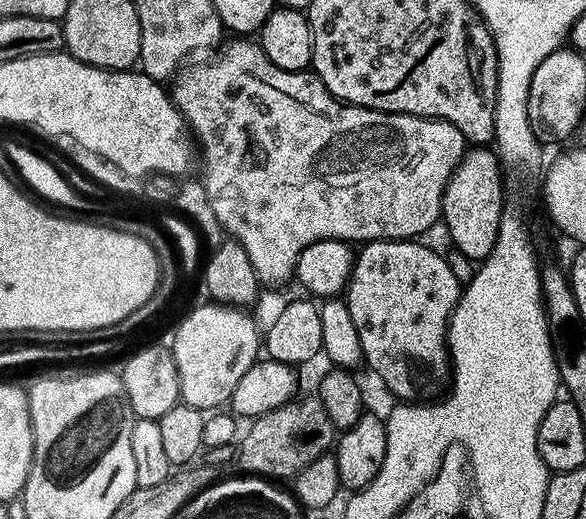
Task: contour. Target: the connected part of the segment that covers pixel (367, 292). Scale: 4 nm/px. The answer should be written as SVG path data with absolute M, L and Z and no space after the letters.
M416 239L412 240L373 240L369 243L362 243L360 245L359 251L356 253L354 262L353 262L353 275L349 278L349 287L347 291L344 293L343 299L349 305L349 310L351 314L351 319L355 322L355 328L359 334L359 341L362 343L362 354L364 356L364 363L379 372L380 377L386 382L387 386L392 390L396 399L401 402L409 402L414 399L413 396L413 376L425 376L425 380L429 384L437 384L441 379L448 377L451 372L451 361L449 358L449 345L447 343L447 337L449 334L449 320L453 316L453 311L455 310L455 306L457 305L458 300L461 299L461 293L463 291L463 285L455 278L455 274L451 274L451 266L449 265L448 259L444 255L440 256L439 253L436 252L433 248L428 248L427 245L421 244L425 242L418 242Z

